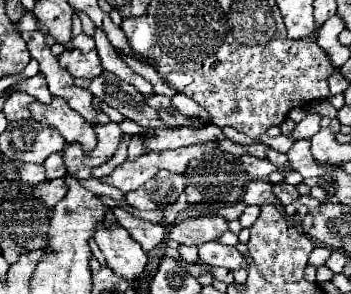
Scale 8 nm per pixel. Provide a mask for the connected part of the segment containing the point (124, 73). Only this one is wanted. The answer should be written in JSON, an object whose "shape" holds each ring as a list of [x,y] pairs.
{"shape":[[[98,27],[96,33],[94,33],[94,41],[96,41],[96,51],[98,51],[98,55],[100,55],[102,67],[104,67],[106,71],[110,71],[110,73],[114,73],[116,77],[120,77],[122,81],[134,85],[134,87],[136,87],[142,95],[146,95],[146,97],[154,93],[154,91],[152,91],[152,85],[150,85],[144,77],[136,75],[136,73],[122,61],[120,53],[108,43],[108,37],[104,35],[104,31],[102,31],[100,27]]]}

